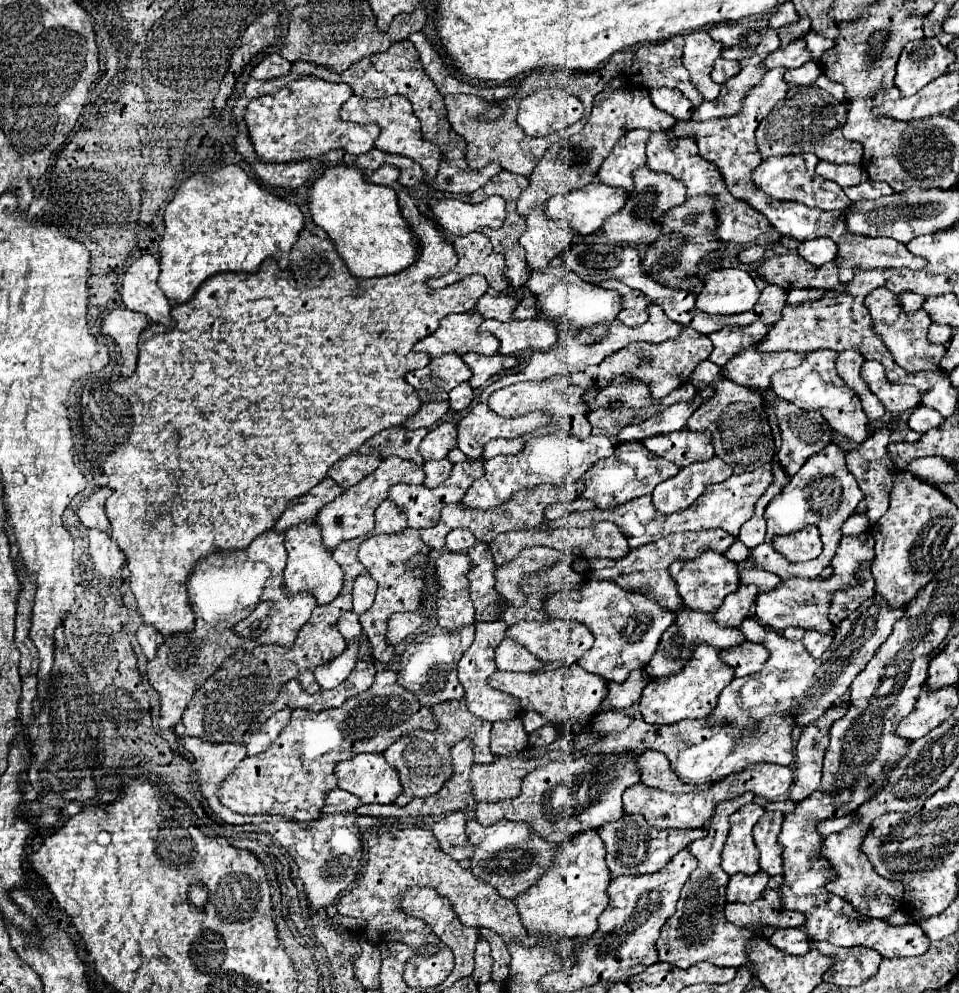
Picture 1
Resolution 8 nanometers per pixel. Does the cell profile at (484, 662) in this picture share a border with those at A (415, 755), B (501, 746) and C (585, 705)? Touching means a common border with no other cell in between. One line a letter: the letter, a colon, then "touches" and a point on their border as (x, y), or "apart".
A: touches (476, 715)
B: touches (506, 719)
C: touches (504, 691)

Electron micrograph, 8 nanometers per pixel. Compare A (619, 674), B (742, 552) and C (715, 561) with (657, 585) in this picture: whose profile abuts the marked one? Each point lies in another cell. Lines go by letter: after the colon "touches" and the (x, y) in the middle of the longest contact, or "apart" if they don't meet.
A: touches (656, 600)
B: touches (731, 546)
C: touches (687, 560)

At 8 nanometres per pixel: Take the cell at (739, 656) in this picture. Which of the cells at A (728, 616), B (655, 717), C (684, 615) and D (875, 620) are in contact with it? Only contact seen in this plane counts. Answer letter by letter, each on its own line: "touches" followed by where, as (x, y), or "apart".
A: apart
B: touches (725, 663)
C: touches (732, 647)
D: touches (763, 664)

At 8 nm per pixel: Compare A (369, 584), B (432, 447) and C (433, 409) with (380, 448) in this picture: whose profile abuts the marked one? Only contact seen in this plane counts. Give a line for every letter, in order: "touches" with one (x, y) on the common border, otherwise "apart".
A: apart
B: touches (419, 446)
C: touches (414, 429)

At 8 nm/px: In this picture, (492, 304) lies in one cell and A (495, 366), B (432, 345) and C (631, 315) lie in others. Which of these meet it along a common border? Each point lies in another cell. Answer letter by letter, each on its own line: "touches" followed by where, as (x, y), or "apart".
A: apart
B: touches (479, 313)
C: apart

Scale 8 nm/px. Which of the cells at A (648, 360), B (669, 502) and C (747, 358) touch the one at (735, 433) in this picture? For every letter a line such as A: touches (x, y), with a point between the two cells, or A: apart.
A: touches (695, 367)
B: touches (725, 462)
C: touches (731, 380)

